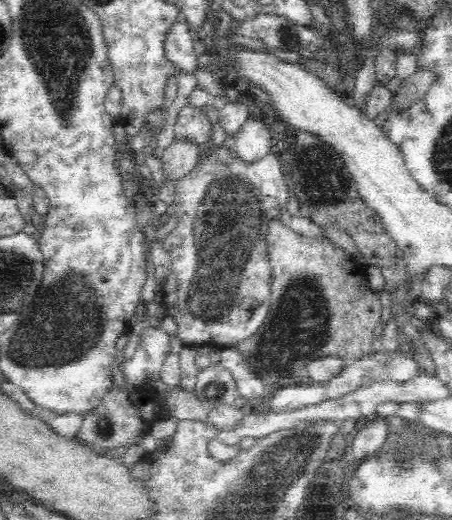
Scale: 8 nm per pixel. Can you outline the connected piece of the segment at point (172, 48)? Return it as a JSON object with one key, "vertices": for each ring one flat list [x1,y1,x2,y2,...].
{"vertices":[[181,19,171,28,166,40,168,60,178,69,180,74,195,74,198,56,194,49,194,36,188,25]]}

